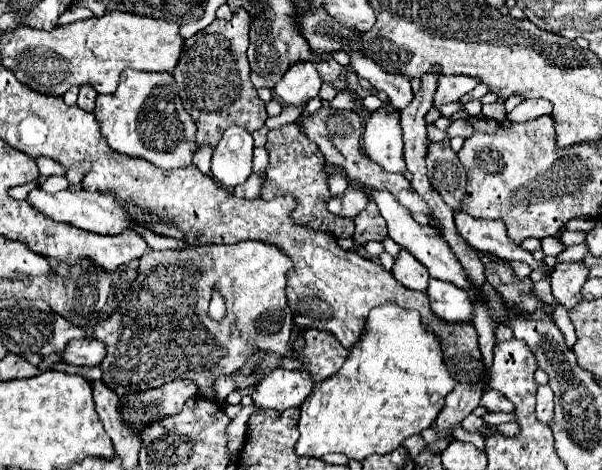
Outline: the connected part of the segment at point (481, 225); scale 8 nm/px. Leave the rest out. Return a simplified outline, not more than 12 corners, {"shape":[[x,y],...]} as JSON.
{"shape":[[455,212],[457,232],[479,252],[543,268],[511,244],[503,222]]}

